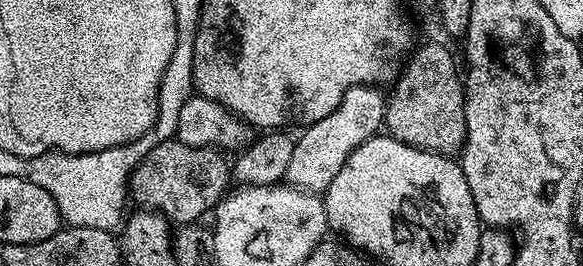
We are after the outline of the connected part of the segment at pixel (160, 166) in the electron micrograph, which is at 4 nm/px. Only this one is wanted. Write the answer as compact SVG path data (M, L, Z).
M175 140L163 142L156 145L136 166L129 179L131 195L141 205L159 210L173 223L193 223L204 212L215 209L227 191L230 166L223 158L219 151L211 147L196 149Z

